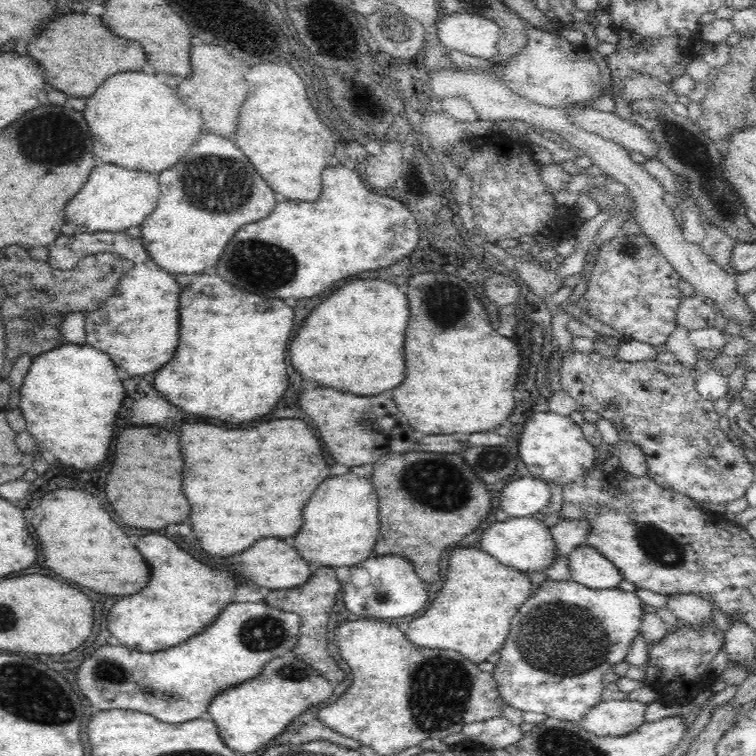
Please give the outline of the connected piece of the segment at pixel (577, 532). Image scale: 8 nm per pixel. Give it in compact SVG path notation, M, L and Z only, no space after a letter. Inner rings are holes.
M562 519L556 526L549 528L554 543L556 543L557 557L569 554L578 546L587 544L589 534L588 520L564 520Z

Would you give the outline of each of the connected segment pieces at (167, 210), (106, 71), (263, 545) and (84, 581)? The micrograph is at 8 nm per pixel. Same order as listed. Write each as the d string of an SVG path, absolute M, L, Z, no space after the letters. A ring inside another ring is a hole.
M209 131L200 133L178 164L157 174L157 181L160 200L156 210L140 224L140 239L151 260L175 275L197 276L206 268L216 266L228 240L232 240L242 226L272 214L276 198L282 198L274 196L275 192L230 138Z
M66 14L60 20L50 22L28 44L28 54L40 62L46 82L78 98L92 96L108 76L128 70L140 72L147 63L144 47L116 36L108 26L104 26L102 18L92 14Z
M264 538L258 540L256 544L252 544L252 548L248 548L246 552L242 552L238 556L238 566L236 570L244 576L250 578L254 584L258 586L266 586L270 590L286 590L288 588L296 588L304 584L312 574L311 567L302 556L294 550L290 544L276 540L276 538Z
M60 488L46 494L32 518L46 566L68 582L88 586L102 594L128 596L140 592L150 580L150 568L130 538L112 522L100 502L84 490Z

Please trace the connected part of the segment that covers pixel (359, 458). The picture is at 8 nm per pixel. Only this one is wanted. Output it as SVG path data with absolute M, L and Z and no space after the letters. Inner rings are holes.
M316 388L300 394L302 410L316 422L320 440L338 464L360 466L371 464L388 452L416 450L416 442L425 434L418 434L398 410L394 400L386 396L354 396L332 388Z

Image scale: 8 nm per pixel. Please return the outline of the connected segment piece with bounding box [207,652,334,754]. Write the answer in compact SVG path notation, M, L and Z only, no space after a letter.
M290 652L276 656L264 664L262 672L220 692L210 704L208 714L218 727L218 734L236 752L256 752L272 738L280 736L286 726L311 706L326 700L333 694L333 686L320 672L307 664L306 660L294 657Z

